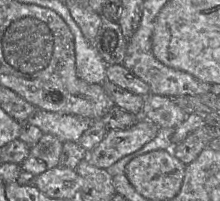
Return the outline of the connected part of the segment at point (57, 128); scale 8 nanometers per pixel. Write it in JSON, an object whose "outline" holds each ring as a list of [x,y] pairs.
{"outline":[[[36,109],[27,120],[44,134],[56,136],[62,143],[78,142],[81,135],[90,127],[92,121],[76,115]]]}

